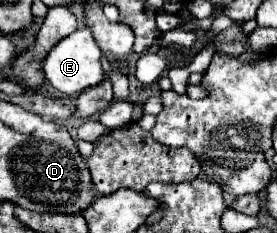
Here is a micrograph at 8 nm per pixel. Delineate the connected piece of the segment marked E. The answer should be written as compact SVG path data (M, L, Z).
M88 28L74 30L68 38L60 40L44 58L44 74L50 80L50 84L60 90L62 94L80 94L88 86L94 86L104 80L104 70L100 66L100 48L92 38L92 32Z

